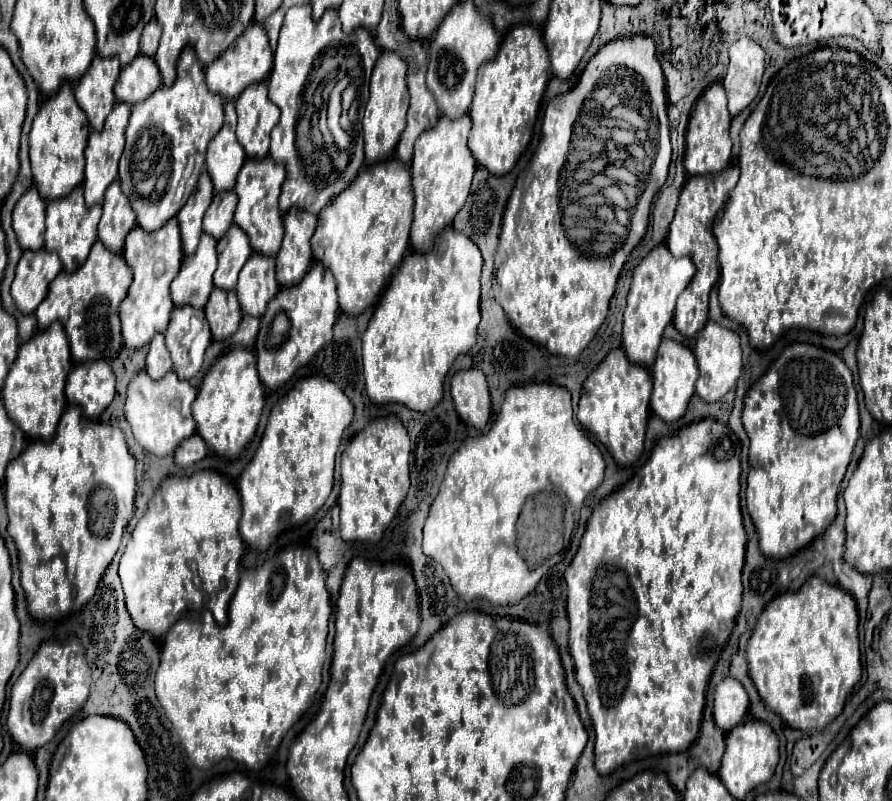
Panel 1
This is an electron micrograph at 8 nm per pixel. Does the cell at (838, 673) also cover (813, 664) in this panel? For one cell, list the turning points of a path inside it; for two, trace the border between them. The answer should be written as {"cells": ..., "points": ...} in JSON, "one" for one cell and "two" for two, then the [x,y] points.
{"cells":"one","points":[[827,664]]}

